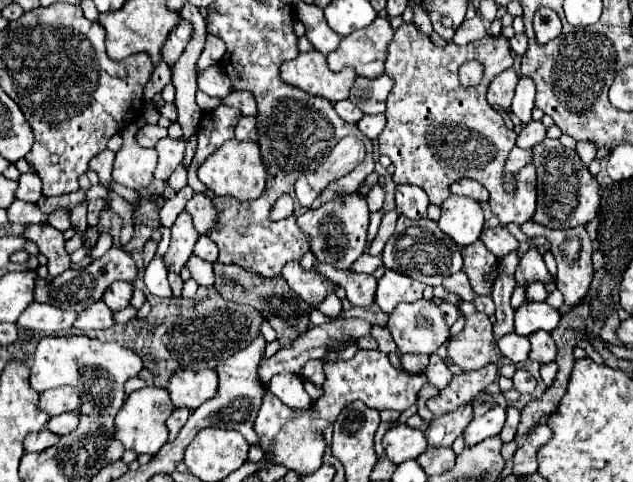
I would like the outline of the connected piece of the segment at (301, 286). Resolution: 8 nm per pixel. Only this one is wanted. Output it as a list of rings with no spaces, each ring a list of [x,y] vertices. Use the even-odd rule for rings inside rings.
[[[287,263],[287,265],[285,265],[285,271],[281,271],[281,275],[287,279],[289,287],[291,287],[301,299],[309,301],[309,305],[313,305],[313,307],[317,307],[317,305],[325,299],[329,287],[335,287],[335,285],[333,285],[329,279],[325,279],[321,273],[317,273],[317,271],[313,271],[313,269],[311,269],[311,271],[303,271],[299,263]]]

